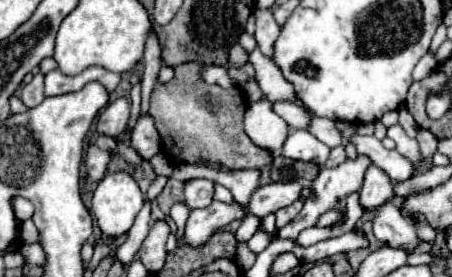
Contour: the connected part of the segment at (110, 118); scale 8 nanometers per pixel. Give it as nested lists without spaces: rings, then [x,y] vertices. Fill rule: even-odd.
[[[118,97],[114,101],[110,101],[98,115],[98,123],[96,129],[102,135],[108,137],[118,137],[124,133],[126,123],[130,117],[130,101],[124,97]]]

